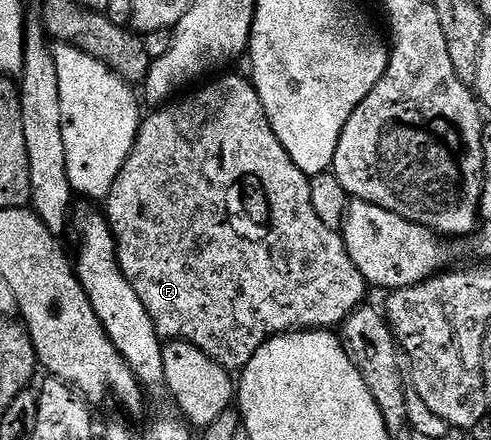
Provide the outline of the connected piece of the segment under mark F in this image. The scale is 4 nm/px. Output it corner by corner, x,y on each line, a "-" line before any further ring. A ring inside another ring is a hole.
232,73
208,87
202,87
195,89
200,91
192,90
192,95
184,103
172,101
152,110
151,116
148,119
146,116
140,122
133,149
121,173
117,173
113,189
107,194
105,214
115,235
121,273
125,273
137,297
141,297
141,305
149,309
149,317
155,322
159,338
164,341
184,339
235,373
247,367
257,349
261,349
261,345
265,345
274,335
286,335
288,331
338,328
358,307
364,306
366,299
363,298
369,292
369,284
365,277
361,277
357,265
353,265
343,244
342,234
317,217
309,197
310,178
301,169
297,169
297,165
293,165
289,153
285,153
285,147
278,141
277,133
273,133
254,82
238,73

